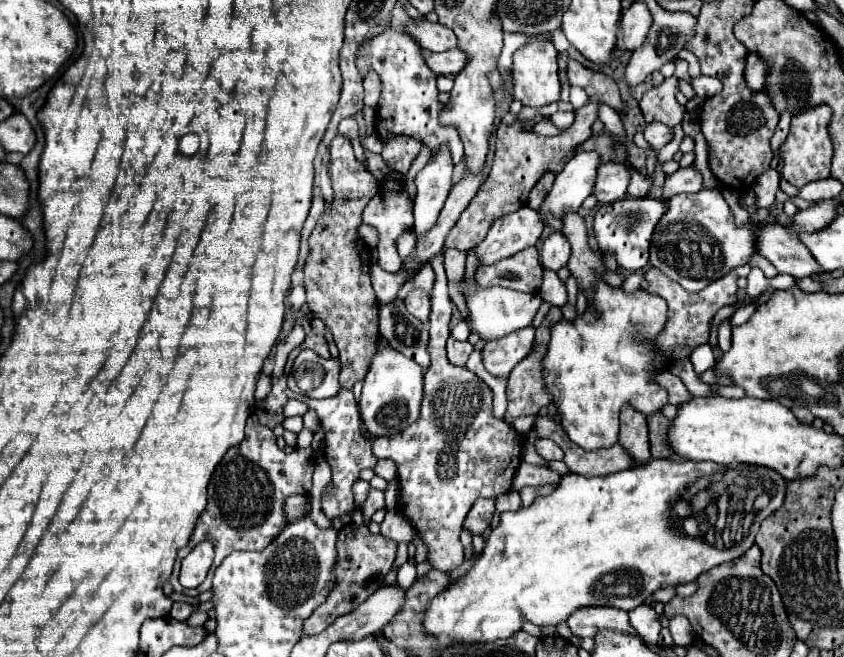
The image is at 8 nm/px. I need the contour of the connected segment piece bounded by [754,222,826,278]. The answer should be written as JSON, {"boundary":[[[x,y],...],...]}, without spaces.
{"boundary":[[[754,224],[758,230],[758,254],[768,258],[780,274],[804,278],[826,272],[792,232],[786,232],[778,224]]]}

